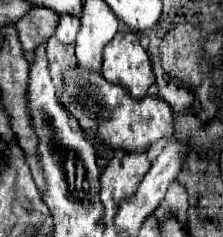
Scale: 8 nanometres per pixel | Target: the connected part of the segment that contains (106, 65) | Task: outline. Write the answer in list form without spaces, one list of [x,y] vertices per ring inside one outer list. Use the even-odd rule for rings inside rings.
[[[121,30],[103,50],[101,74],[111,82],[123,86],[131,98],[147,96],[155,74],[149,54],[139,44],[139,34]]]

